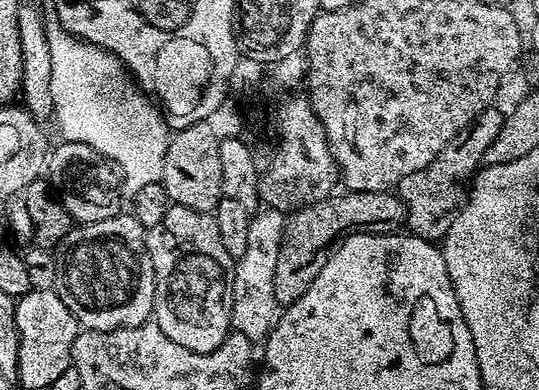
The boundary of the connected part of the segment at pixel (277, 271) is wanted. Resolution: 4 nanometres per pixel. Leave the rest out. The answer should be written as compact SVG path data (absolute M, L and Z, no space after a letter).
M341 191L307 204L291 213L284 221L282 242L274 262L274 298L277 305L298 302L318 278L330 249L355 229L357 232L391 233L405 223L405 207L395 191L350 192Z

